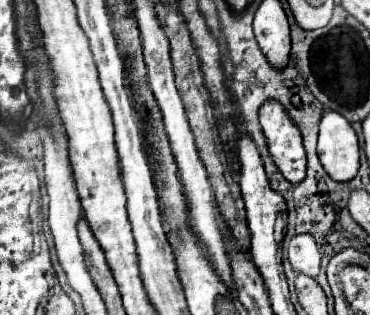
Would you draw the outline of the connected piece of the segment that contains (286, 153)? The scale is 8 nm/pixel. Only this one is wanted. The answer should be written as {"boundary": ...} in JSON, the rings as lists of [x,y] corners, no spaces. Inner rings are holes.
{"boundary":[[[278,102],[260,108],[260,126],[266,136],[268,152],[290,184],[300,184],[306,176],[306,156],[298,128]]]}

